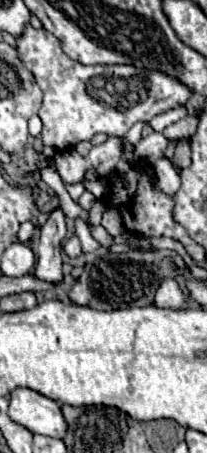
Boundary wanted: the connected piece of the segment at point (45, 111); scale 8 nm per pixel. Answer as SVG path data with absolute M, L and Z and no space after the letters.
M26 25L22 35L16 37L16 51L22 63L32 71L36 83L44 91L44 101L38 111L44 129L42 129L42 141L46 147L56 147L58 151L76 147L82 141L90 141L96 133L106 135L124 135L136 121L150 121L154 115L160 115L168 109L174 109L178 105L186 105L190 99L190 89L186 85L178 85L172 77L166 77L164 73L154 73L148 69L136 69L132 65L82 65L70 57L60 47L60 41L46 29L34 29L32 25Z

